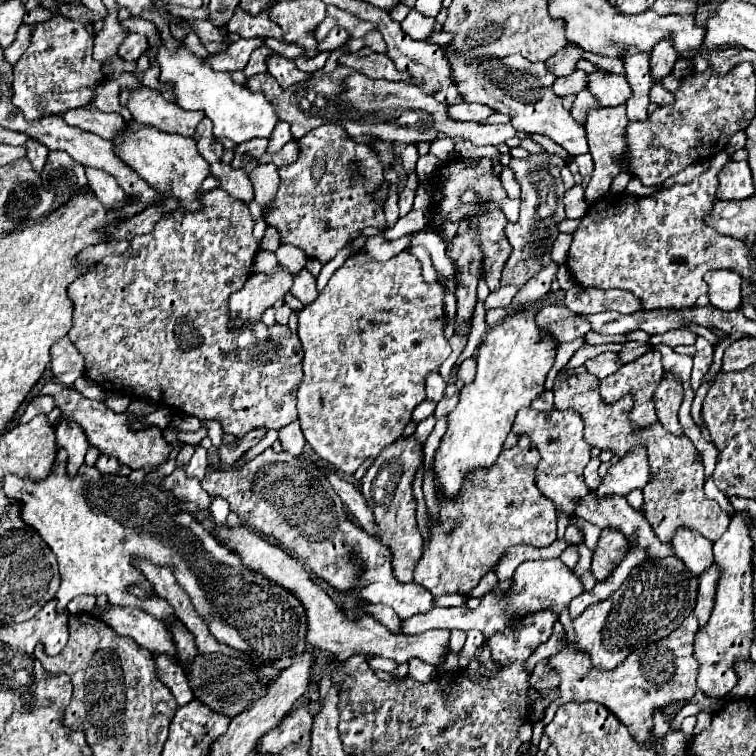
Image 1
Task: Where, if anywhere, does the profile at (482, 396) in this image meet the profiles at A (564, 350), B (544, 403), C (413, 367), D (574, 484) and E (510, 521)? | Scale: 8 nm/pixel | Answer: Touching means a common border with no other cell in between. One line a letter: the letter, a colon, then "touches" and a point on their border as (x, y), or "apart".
A: touches (551, 367)
B: touches (536, 398)
C: apart
D: touches (516, 416)
E: touches (467, 477)

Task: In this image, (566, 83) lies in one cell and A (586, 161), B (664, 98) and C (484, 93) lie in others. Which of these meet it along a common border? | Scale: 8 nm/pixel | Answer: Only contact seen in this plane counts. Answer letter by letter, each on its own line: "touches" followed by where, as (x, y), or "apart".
A: apart
B: apart
C: touches (554, 91)

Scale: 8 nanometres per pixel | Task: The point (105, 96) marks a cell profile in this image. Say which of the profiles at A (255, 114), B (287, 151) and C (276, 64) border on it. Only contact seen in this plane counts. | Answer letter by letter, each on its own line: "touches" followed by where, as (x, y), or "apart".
A: apart
B: apart
C: apart

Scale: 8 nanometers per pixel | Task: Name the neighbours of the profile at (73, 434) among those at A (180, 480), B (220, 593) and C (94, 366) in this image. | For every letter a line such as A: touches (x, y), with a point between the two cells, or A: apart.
A: apart
B: touches (65, 463)
C: apart

